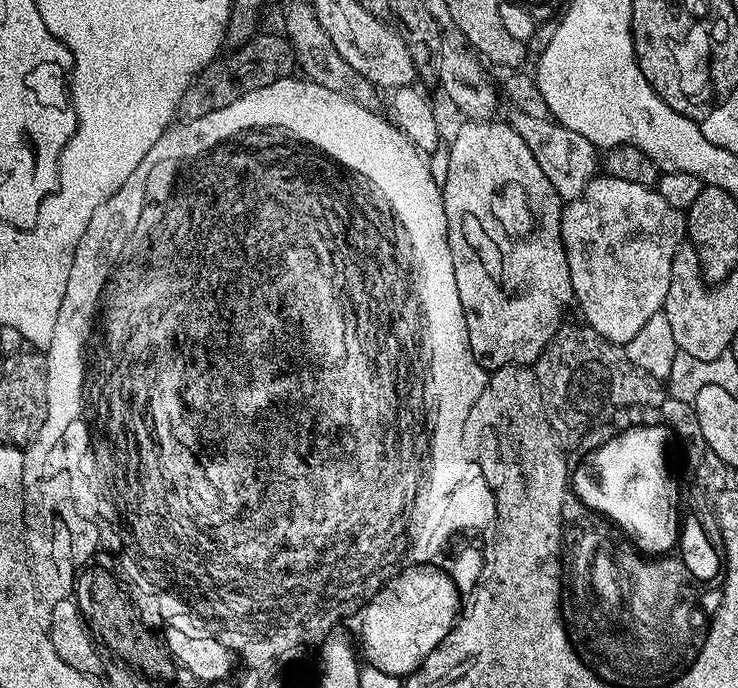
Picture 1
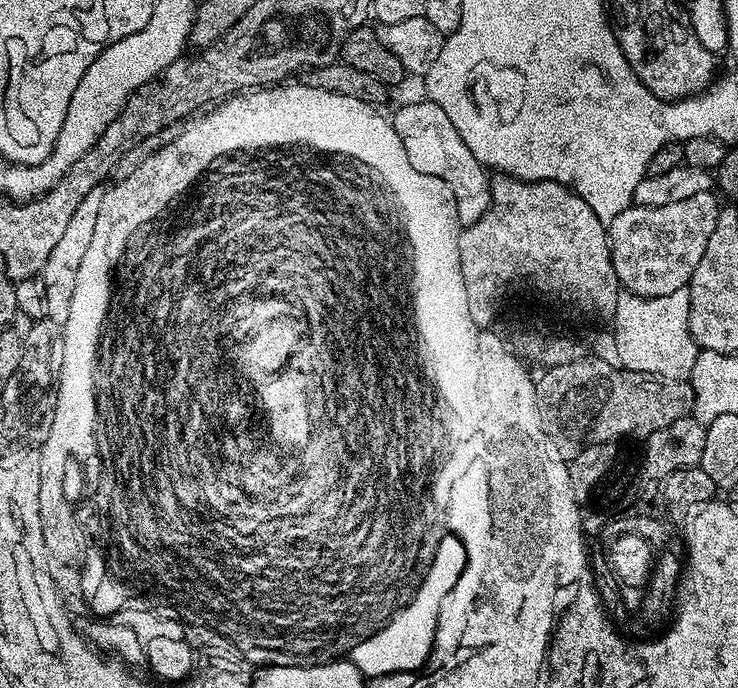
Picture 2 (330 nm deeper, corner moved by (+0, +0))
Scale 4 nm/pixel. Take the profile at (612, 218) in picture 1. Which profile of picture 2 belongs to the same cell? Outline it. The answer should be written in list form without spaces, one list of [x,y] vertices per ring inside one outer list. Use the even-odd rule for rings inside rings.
[[[715,191],[699,192],[694,194],[694,198],[667,206],[633,206],[607,221],[608,253],[621,289],[633,296],[661,296],[687,288],[688,279],[694,274],[694,266],[698,266],[702,253],[706,251],[706,242],[710,242],[710,234],[714,230],[714,222],[718,222],[721,207]]]

